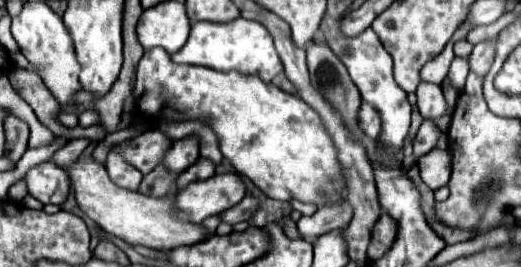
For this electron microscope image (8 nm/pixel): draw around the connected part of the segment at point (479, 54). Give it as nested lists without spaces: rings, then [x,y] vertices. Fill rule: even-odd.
[[[489,38],[485,42],[475,44],[475,48],[473,48],[471,56],[469,56],[471,70],[475,70],[475,74],[485,76],[487,70],[491,68],[493,58],[495,58],[495,38]]]

